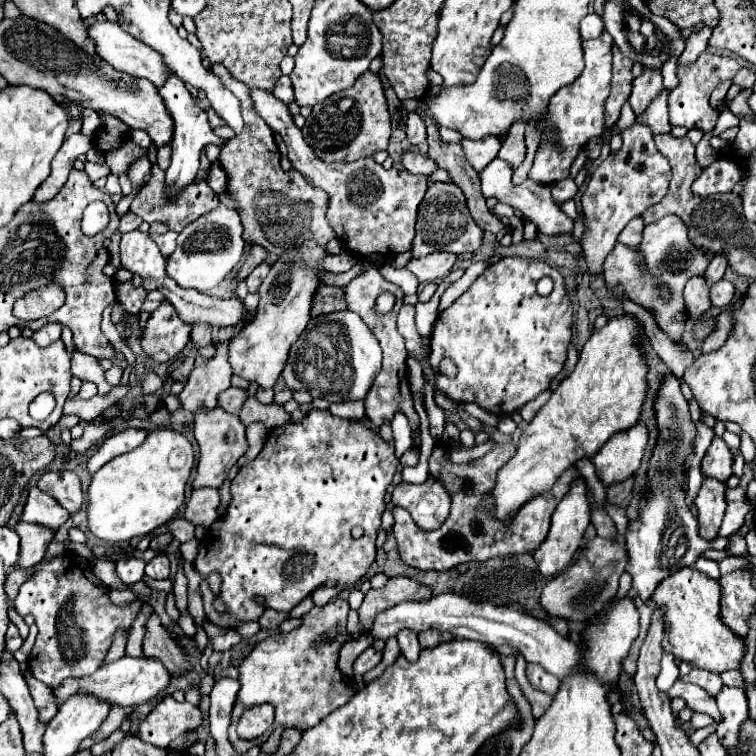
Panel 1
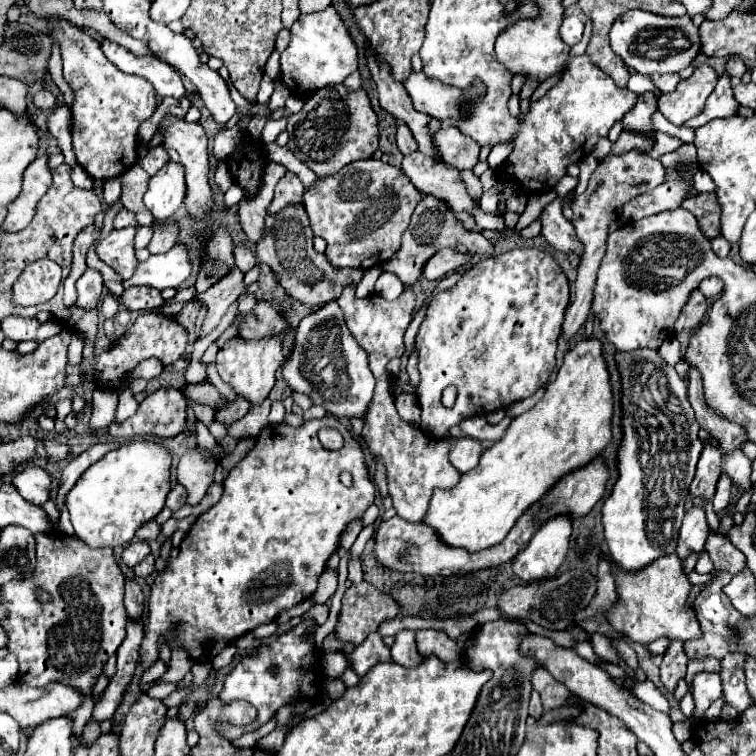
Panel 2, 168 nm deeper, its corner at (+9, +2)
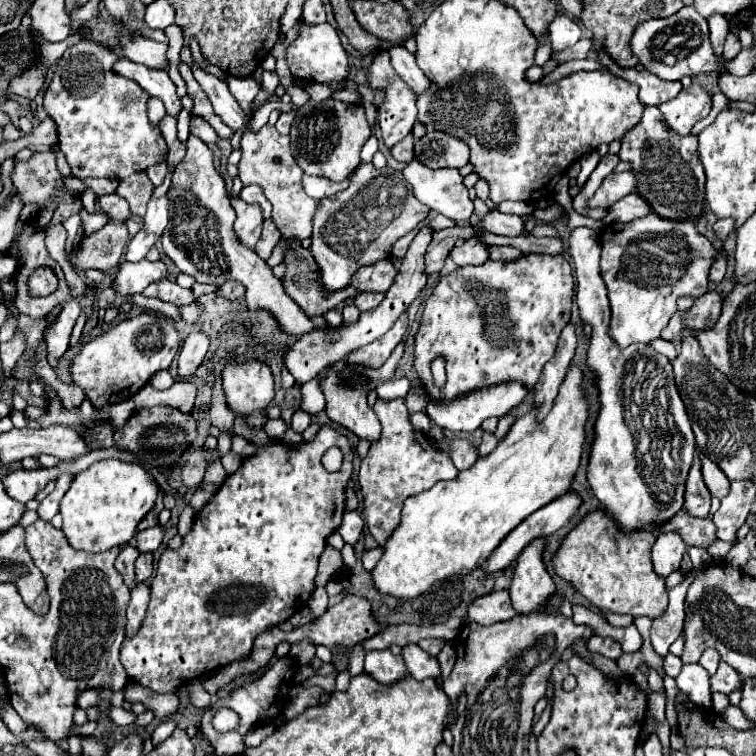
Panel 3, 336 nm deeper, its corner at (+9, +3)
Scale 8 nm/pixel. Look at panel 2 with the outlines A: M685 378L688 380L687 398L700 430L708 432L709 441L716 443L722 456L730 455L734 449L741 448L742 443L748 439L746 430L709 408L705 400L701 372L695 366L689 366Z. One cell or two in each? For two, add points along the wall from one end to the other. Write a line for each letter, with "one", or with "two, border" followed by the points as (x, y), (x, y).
A: one

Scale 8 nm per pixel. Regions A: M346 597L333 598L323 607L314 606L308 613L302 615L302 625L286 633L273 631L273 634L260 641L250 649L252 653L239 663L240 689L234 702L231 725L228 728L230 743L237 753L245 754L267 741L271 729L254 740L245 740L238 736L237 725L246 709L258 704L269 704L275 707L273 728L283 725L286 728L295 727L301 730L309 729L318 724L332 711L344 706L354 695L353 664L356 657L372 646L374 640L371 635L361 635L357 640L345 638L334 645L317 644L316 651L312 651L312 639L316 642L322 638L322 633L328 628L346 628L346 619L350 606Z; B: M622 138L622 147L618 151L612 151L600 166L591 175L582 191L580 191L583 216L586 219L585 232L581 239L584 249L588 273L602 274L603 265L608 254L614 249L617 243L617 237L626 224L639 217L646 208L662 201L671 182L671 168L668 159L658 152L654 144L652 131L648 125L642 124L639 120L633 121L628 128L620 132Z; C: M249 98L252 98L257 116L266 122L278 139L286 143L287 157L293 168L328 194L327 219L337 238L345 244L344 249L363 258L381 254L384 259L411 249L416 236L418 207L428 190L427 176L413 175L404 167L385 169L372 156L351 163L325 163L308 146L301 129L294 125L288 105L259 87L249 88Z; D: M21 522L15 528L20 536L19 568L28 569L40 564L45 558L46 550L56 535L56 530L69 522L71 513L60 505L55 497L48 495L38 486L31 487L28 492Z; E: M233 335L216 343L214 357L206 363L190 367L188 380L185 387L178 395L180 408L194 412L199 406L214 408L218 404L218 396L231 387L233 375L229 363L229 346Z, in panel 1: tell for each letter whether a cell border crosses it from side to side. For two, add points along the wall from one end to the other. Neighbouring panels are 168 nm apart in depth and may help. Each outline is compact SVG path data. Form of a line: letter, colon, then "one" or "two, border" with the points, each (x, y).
A: two, border (342, 641), (337, 651), (338, 664), (340, 669), (353, 679)
B: one
C: one
D: two, border (21, 521), (37, 522), (50, 526), (55, 530)
E: one

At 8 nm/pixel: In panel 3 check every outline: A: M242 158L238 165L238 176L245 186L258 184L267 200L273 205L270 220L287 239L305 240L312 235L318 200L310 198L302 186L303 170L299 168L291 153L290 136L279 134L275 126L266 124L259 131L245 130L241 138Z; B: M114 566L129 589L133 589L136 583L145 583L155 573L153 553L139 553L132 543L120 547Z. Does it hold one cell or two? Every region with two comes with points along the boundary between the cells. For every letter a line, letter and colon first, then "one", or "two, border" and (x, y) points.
A: one
B: two, border (139, 553), (133, 564), (134, 580), (136, 582)

